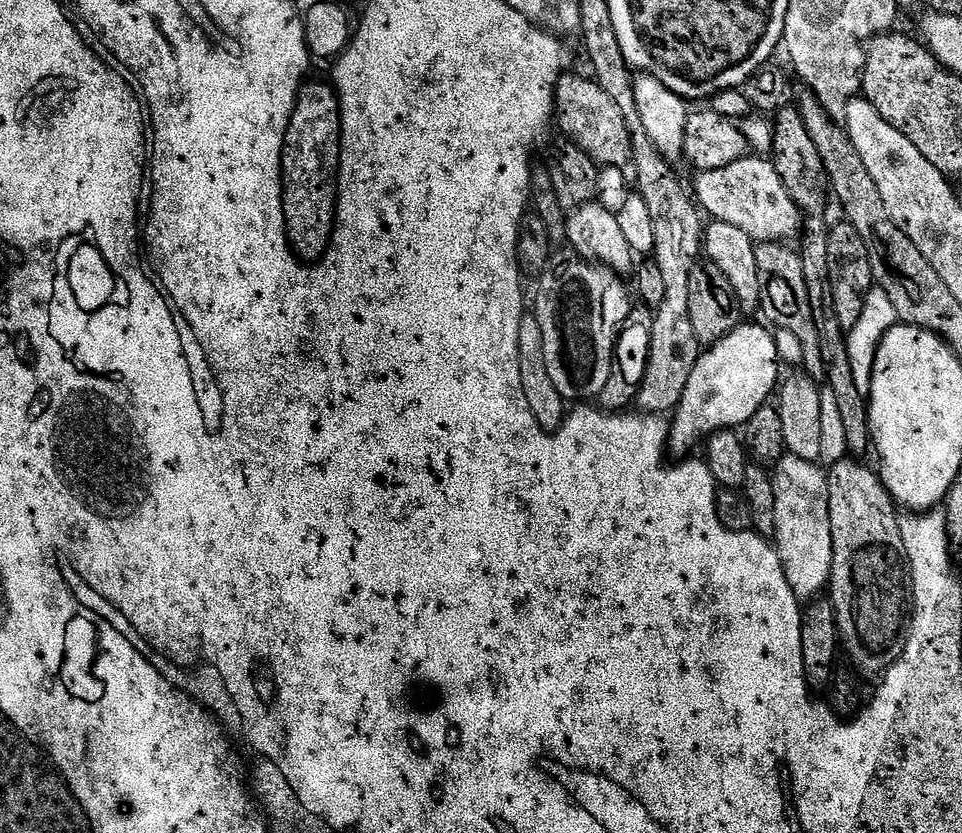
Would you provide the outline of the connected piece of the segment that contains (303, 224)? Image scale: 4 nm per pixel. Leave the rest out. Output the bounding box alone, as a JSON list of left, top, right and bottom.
[284,83,340,262]

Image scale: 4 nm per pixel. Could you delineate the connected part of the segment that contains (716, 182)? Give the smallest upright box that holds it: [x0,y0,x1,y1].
[694,154,802,242]

